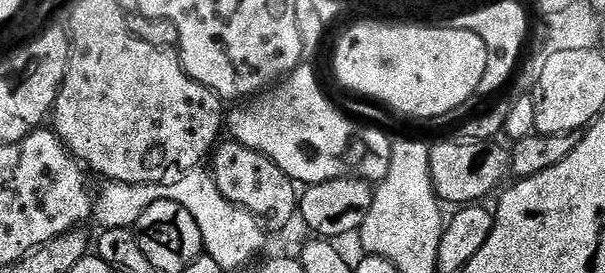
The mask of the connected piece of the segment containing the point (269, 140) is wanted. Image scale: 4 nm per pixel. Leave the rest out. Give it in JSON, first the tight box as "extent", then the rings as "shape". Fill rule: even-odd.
{"extent":[225,62,393,185],"shape":[[[309,62],[301,63],[273,87],[232,108],[225,118],[228,135],[271,159],[298,185],[327,183],[341,177],[379,182],[391,166],[393,140],[377,128],[348,120],[325,97]]]}

